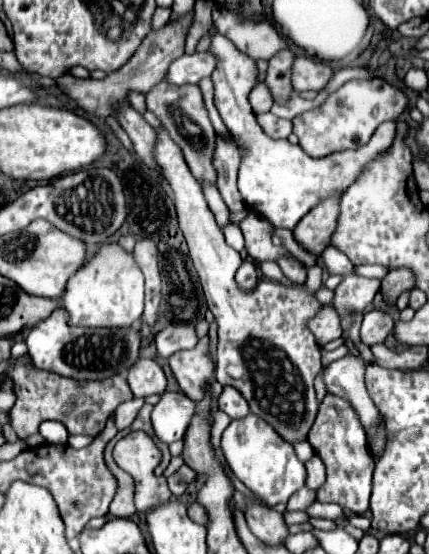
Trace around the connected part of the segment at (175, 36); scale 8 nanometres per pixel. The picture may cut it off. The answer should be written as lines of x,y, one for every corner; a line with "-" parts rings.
191,17
179,19
175,23
167,23
163,29
159,31
151,31
143,43
139,45
139,49
135,51
129,61
119,70
109,73
105,79
95,81
95,79
75,79
73,75
65,73
63,77
59,77
59,85
65,93
69,93
87,113
93,113
97,117
109,117
111,115
111,101
115,101
115,97
123,97
127,99
127,91
129,89
137,89
141,93
151,91
157,83
159,77
163,77
163,69
167,69
167,65
171,61
175,61
175,57
183,55
183,45
185,45
185,25
187,21
191,21

